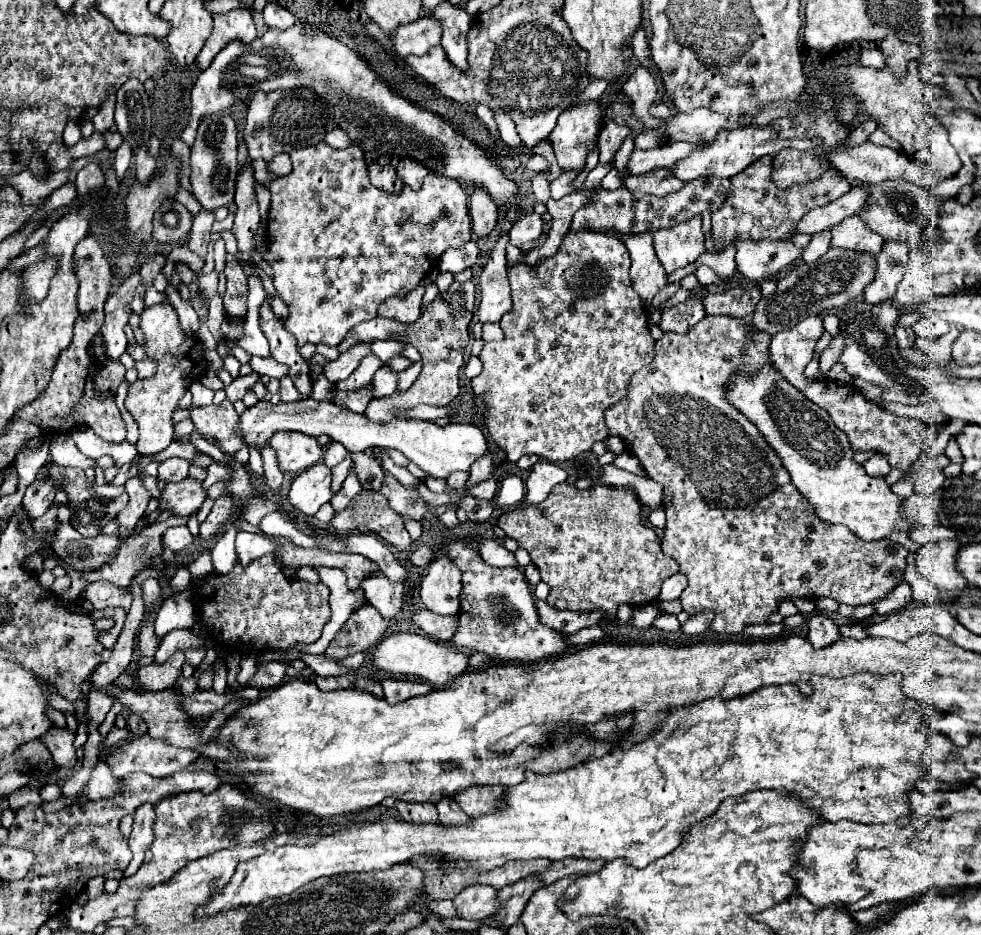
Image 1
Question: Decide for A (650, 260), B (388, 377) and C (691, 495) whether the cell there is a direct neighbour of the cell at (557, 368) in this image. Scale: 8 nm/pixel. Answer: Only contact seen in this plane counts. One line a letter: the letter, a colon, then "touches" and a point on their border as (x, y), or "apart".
A: touches (629, 272)
B: apart
C: touches (627, 389)

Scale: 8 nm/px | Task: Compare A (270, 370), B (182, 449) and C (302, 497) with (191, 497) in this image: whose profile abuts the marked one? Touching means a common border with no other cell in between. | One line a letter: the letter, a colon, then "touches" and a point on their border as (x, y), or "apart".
A: apart
B: apart
C: apart

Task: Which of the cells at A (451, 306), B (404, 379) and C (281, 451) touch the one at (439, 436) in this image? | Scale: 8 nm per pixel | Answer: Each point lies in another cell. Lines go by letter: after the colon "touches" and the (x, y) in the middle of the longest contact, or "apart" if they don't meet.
A: touches (377, 420)
B: apart
C: touches (290, 431)

